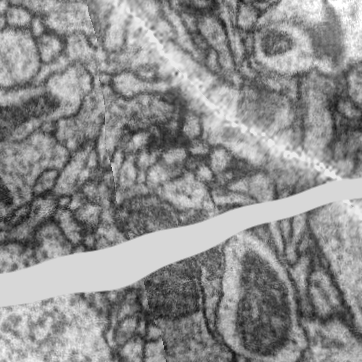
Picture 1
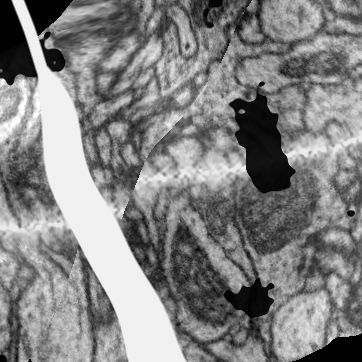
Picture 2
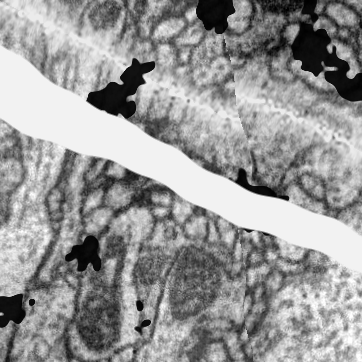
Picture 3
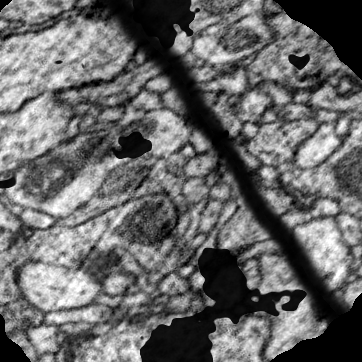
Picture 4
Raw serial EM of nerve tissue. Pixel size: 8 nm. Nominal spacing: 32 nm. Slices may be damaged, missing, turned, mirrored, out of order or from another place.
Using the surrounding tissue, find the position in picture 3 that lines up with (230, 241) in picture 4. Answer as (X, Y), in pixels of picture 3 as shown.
(272, 177)

